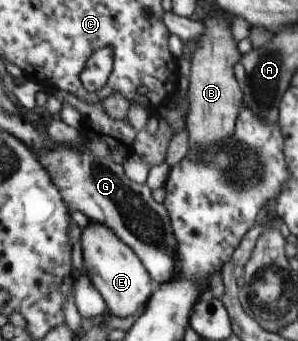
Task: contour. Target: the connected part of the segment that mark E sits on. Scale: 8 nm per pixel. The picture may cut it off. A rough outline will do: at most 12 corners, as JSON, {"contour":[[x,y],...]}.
{"contour":[[88,220],[78,247],[108,313],[137,317],[156,281],[106,224]]}

